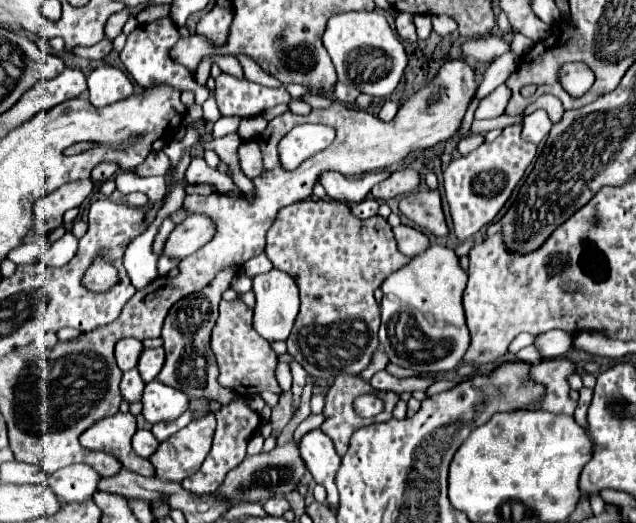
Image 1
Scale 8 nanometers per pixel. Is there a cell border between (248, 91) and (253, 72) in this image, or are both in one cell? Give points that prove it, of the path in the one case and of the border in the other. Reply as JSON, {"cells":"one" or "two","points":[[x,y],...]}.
{"cells":"two","points":[[244,78],[251,80],[252,82],[257,82],[258,84],[263,84],[267,87],[278,87],[281,86],[281,84]]}

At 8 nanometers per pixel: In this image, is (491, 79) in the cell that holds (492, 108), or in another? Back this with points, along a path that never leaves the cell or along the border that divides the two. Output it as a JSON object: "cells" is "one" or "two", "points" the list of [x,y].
{"cells":"two","points":[[475,119],[474,114],[478,109],[480,100],[485,98],[490,92],[493,92],[500,84],[506,83]]}

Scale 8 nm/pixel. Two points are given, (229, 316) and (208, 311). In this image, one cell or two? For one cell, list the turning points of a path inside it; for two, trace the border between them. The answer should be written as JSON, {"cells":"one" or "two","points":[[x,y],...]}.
{"cells":"two","points":[[223,299],[219,305],[219,316],[211,333],[210,344],[219,370],[218,384],[229,389]]}

